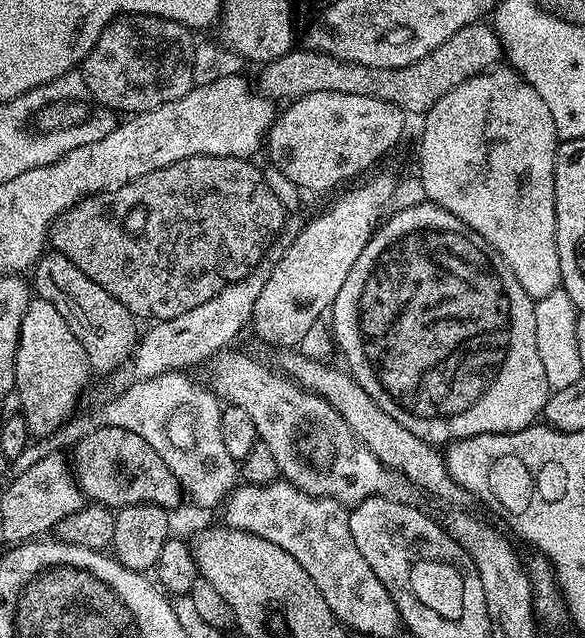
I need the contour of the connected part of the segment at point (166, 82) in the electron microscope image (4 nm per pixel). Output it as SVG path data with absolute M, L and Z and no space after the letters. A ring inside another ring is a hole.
M148 17L112 22L83 61L87 94L96 98L101 108L113 113L149 111L158 109L158 105L178 101L178 97L186 97L194 86L192 35L193 32L180 23L160 21L154 25Z

